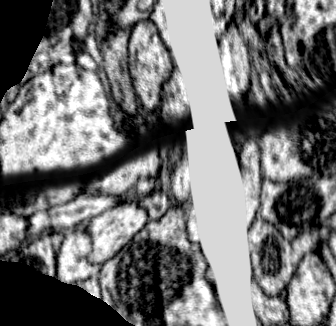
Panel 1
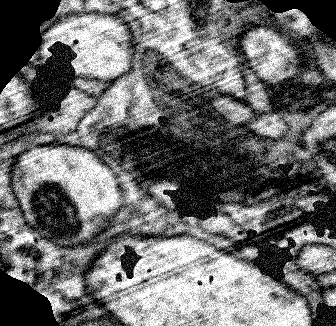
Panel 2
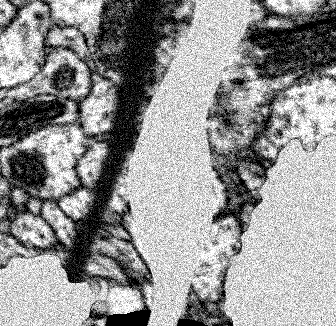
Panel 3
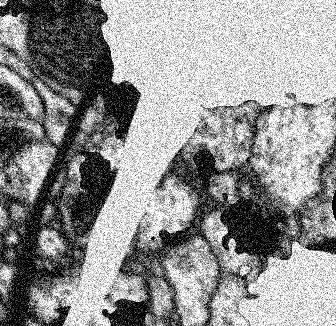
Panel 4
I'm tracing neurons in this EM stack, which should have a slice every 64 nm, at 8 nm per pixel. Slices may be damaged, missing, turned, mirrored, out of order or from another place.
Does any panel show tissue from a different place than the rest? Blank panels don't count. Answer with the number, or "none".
2

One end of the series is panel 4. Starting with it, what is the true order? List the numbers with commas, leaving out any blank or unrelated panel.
4, 3, 1

